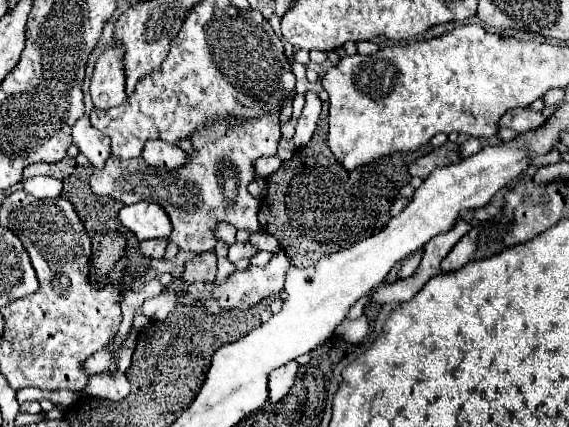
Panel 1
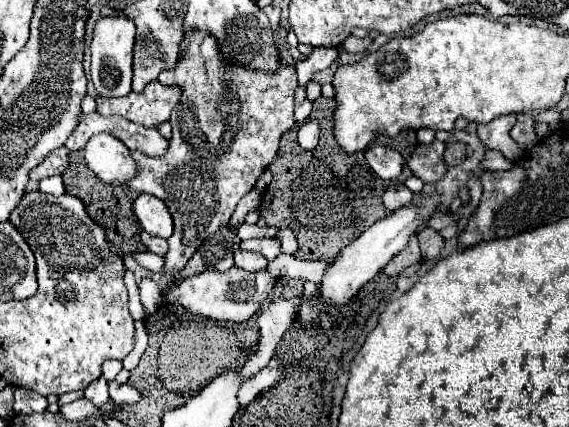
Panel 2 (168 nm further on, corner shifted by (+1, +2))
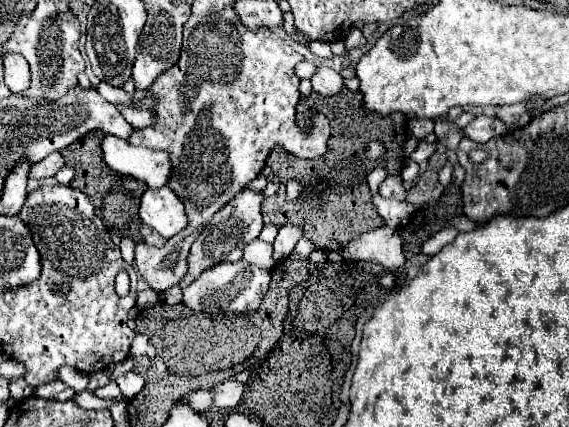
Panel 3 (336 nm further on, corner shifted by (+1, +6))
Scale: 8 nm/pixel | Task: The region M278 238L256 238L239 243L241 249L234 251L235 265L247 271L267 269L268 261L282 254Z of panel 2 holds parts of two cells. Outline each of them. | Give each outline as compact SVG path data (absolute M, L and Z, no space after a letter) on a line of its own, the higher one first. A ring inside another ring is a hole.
M256 238L253 240L245 240L239 243L241 249L245 251L256 251L267 258L268 261L275 260L282 254L280 250L280 240L278 238Z
M238 249L233 254L235 265L247 271L262 271L267 269L268 260L256 251Z

